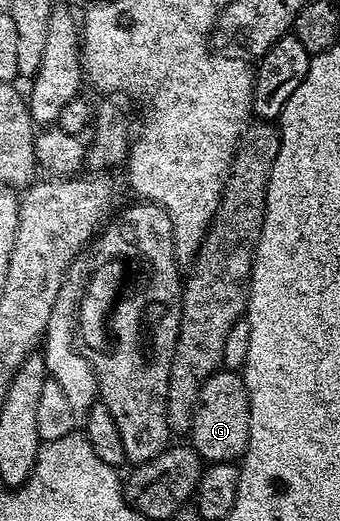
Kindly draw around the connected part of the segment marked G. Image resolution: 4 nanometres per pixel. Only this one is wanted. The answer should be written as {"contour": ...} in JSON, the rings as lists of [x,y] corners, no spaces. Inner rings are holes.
{"contour":[[[219,368],[204,384],[188,435],[203,463],[237,463],[245,454],[250,439],[250,394],[241,373]]]}

